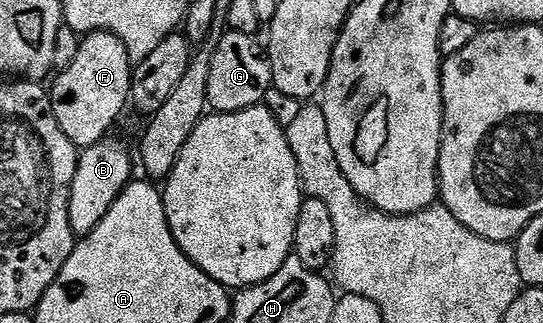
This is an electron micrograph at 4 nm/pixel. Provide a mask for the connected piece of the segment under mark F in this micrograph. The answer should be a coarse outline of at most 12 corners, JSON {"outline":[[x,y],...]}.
{"outline":[[88,33],[50,86],[77,147],[108,136],[131,100],[133,62],[112,33]]}

